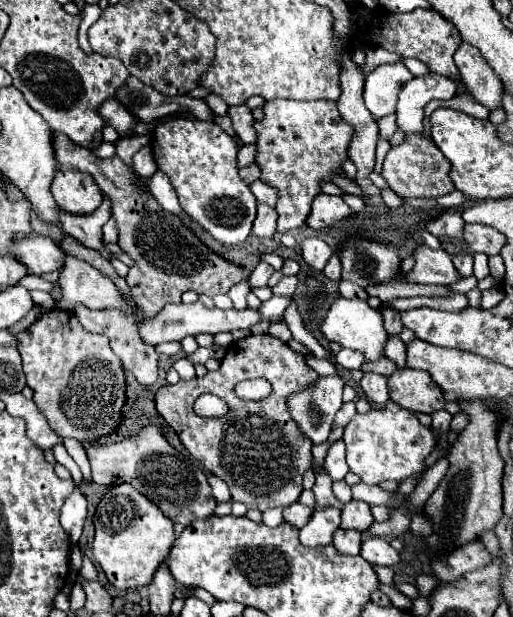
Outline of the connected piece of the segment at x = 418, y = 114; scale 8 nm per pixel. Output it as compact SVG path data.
M428 73L422 77L414 77L408 81L408 85L402 89L396 115L398 115L398 127L408 133L422 133L422 121L424 121L424 107L432 99L440 97L454 97L458 85L436 73Z

